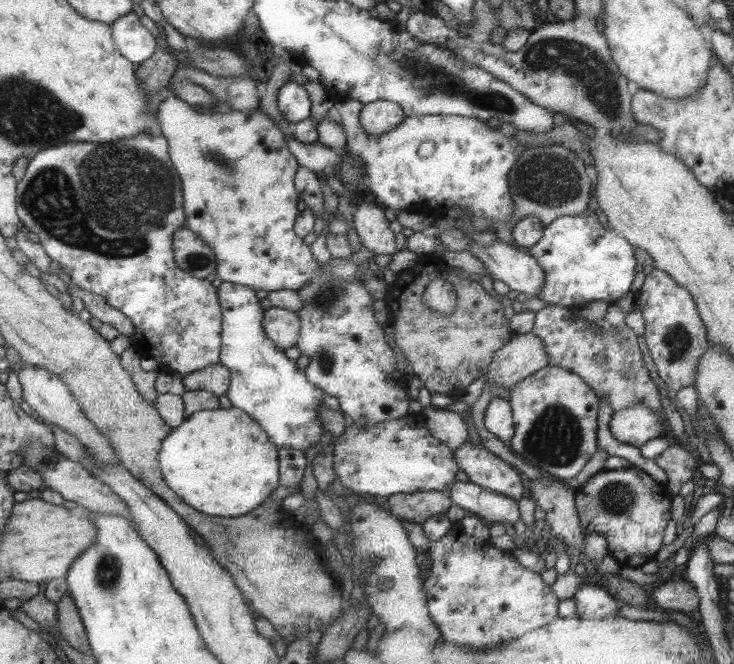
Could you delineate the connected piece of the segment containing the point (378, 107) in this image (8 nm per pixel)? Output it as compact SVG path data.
M380 100L363 105L360 120L365 133L380 136L394 130L405 120L405 113L398 103Z

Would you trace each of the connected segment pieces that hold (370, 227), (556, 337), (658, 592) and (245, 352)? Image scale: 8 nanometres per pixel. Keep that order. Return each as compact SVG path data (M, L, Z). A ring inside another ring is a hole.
M370 202L358 204L354 212L354 228L362 245L374 252L376 256L394 254L398 251L394 241L394 232L385 212Z
M617 303L610 304L604 318L598 321L584 319L580 308L547 305L535 313L531 333L545 343L549 357L547 364L581 375L600 398L609 402L613 412L641 402L652 408L659 418L665 416L660 392L644 362L643 352L638 348L639 336L624 324L624 312Z
M669 582L649 589L649 597L668 611L692 612L699 608L699 594L690 582Z
M223 282L218 291L224 311L224 321L221 322L223 345L221 346L220 363L232 371L232 384L225 395L234 407L245 410L253 419L256 419L269 433L274 443L278 443L280 447L301 450L306 454L306 450L320 440L324 429L320 419L320 406L325 396L324 391L321 387L314 386L305 371L298 370L295 361L288 359L284 354L285 351L265 333L263 325L265 309L259 303L256 291L248 286L232 282Z

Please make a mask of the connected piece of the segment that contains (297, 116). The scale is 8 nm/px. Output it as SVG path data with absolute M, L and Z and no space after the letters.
M296 81L287 82L278 91L278 110L291 124L310 119L310 96L302 85Z

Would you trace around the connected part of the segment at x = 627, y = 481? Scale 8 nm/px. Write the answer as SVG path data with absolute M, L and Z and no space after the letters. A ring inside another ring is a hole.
M638 467L602 470L575 489L580 528L606 537L609 554L621 567L641 567L662 548L664 528L670 520L668 490Z

